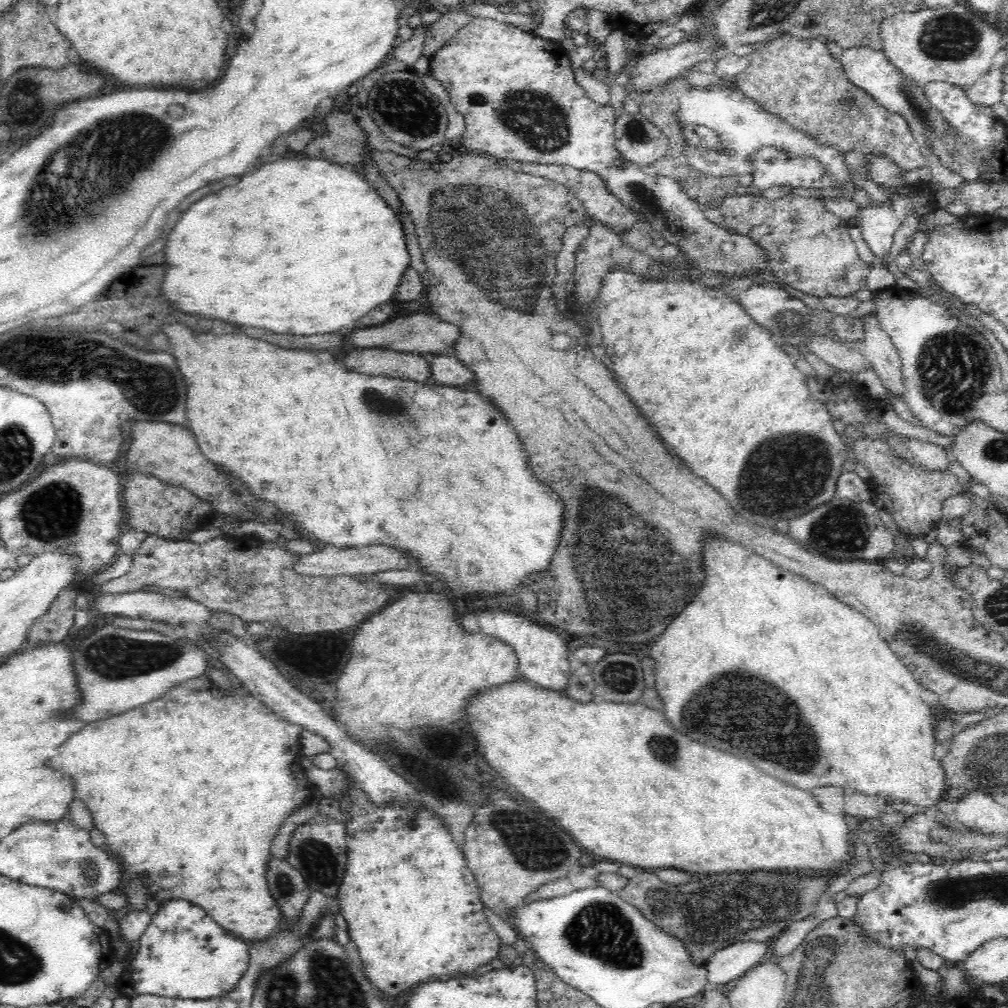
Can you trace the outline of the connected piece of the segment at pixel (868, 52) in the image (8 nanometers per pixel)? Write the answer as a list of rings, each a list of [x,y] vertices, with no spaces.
[[[850,47],[844,49],[840,57],[848,80],[861,88],[876,104],[883,106],[892,114],[899,114],[914,136],[916,142],[928,144],[929,154],[936,156],[944,168],[962,176],[969,181],[980,181],[990,170],[988,160],[983,159],[988,147],[976,147],[968,136],[960,131],[944,117],[942,113],[926,97],[924,87],[919,82],[904,77],[904,73],[890,62],[883,50],[874,50],[870,47]]]

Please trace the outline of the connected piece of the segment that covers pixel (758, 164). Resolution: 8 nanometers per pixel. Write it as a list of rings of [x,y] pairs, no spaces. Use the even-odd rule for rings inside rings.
[[[762,146],[760,150],[752,152],[752,156],[748,158],[748,161],[751,164],[753,186],[762,191],[782,185],[790,185],[794,188],[845,188],[846,190],[848,186],[856,186],[856,182],[858,182],[852,168],[849,169],[849,177],[845,181],[840,181],[836,179],[836,175],[828,171],[828,167],[816,156],[812,154],[793,156],[790,152],[779,150],[775,146]]]

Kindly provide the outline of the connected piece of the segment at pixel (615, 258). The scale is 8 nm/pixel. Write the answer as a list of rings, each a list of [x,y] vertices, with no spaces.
[[[590,221],[588,236],[576,247],[575,271],[573,274],[575,292],[578,292],[580,302],[588,304],[588,310],[595,298],[599,296],[604,275],[613,268],[618,267],[650,277],[656,277],[662,271],[659,262],[649,257],[646,250],[636,250],[628,243],[624,243],[621,233],[610,229],[604,223]]]

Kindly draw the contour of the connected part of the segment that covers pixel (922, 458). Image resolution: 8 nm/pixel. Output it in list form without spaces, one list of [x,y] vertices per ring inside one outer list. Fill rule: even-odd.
[[[915,440],[895,442],[896,453],[908,457],[912,461],[924,466],[924,469],[948,469],[949,458],[946,448],[928,440]]]

